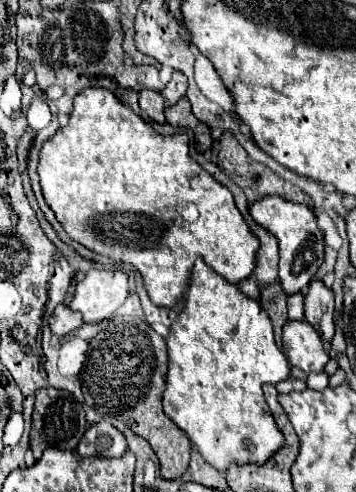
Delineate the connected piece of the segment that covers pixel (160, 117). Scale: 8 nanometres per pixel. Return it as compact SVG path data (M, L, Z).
M144 90L140 94L140 108L154 120L154 122L160 122L164 124L166 118L164 118L164 98L160 92L154 92L154 90Z

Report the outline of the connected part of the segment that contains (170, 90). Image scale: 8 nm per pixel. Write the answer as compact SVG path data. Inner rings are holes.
M174 70L172 80L166 84L166 88L164 88L162 94L166 96L166 100L168 100L170 104L176 104L176 102L186 94L186 88L188 88L188 80L186 80L186 76L184 76L182 72Z

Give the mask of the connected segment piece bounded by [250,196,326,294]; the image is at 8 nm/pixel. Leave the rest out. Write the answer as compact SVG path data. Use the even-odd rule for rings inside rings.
M264 196L250 206L250 214L258 224L266 226L266 230L270 230L278 238L278 246L280 246L278 276L280 276L284 292L286 294L300 292L304 286L308 286L310 278L318 272L318 268L324 262L326 242L318 228L318 220L316 220L314 212L310 208L306 208L306 204L296 204L282 196Z

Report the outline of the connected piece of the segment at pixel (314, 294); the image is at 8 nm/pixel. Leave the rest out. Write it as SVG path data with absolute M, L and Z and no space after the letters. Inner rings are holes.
M312 280L304 296L306 322L312 324L324 340L334 336L334 292L324 286L322 280Z

